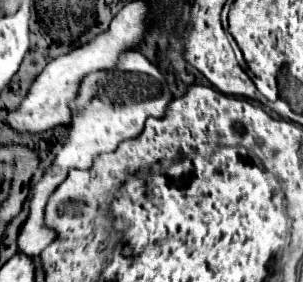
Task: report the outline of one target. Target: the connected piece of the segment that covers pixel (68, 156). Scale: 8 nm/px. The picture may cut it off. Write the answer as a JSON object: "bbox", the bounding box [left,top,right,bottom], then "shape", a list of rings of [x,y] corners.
{"bbox":[18,50,172,256],"shape":[[[138,50],[124,52],[118,66],[106,72],[94,72],[82,80],[80,96],[72,104],[72,128],[70,136],[62,144],[56,154],[52,166],[44,172],[42,180],[36,184],[30,198],[30,216],[18,236],[18,248],[28,256],[40,256],[42,248],[46,248],[56,232],[44,224],[44,206],[50,194],[62,184],[68,176],[68,170],[80,168],[88,170],[94,164],[94,158],[106,152],[114,152],[120,142],[136,138],[148,116],[162,118],[166,114],[166,106],[172,102],[172,92],[166,84],[162,72]]]}

